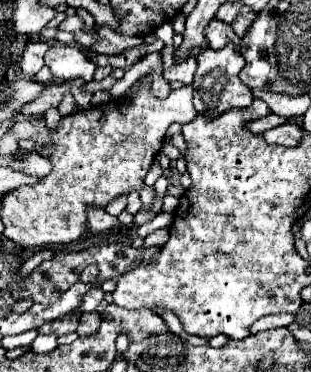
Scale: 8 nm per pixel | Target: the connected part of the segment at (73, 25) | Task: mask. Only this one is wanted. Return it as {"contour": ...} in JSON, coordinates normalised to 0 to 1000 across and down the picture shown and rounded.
{"contour":[[[225,43],[225,48],[212,48],[186,75],[206,81],[206,86],[244,91],[244,86],[264,86],[264,81],[270,81],[270,54],[264,54],[257,43]]]}

